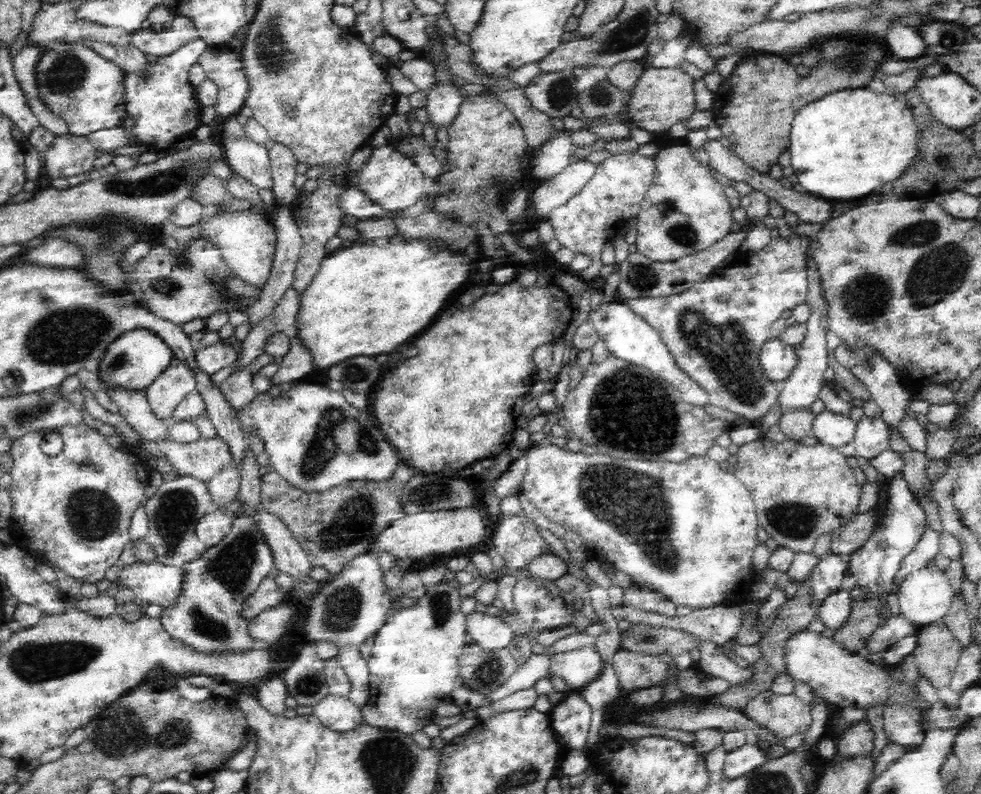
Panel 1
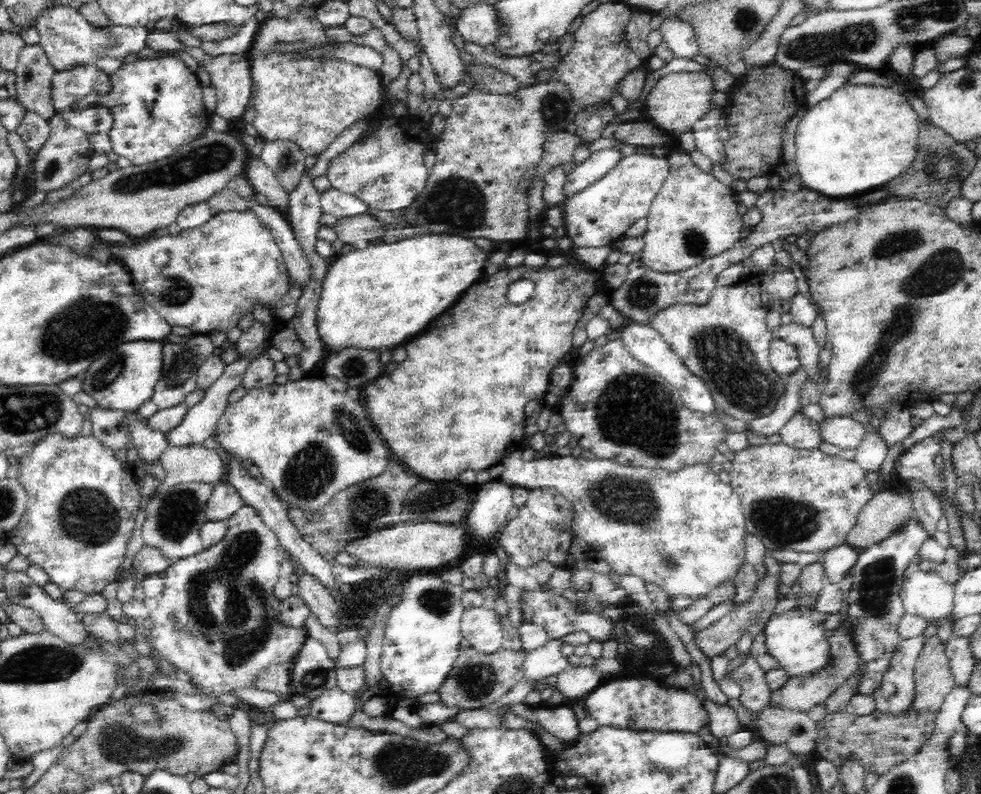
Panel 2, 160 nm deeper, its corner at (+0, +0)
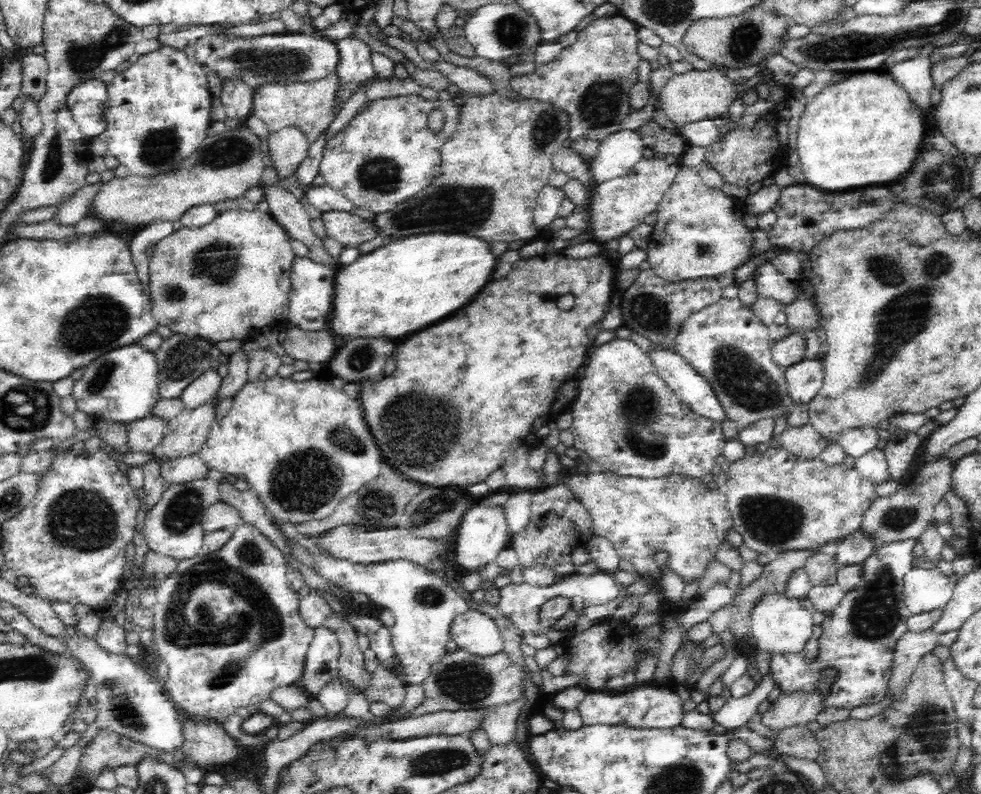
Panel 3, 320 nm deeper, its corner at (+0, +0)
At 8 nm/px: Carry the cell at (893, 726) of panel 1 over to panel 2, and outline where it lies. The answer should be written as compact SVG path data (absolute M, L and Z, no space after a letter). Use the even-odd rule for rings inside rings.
M925 637L902 639L891 664L875 690L876 710L900 716L912 710L915 700L915 669Z

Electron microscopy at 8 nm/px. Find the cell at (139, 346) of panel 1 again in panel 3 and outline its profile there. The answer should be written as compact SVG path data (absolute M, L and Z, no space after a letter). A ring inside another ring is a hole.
M137 343L102 353L84 367L84 373L74 383L71 395L76 400L77 409L93 419L129 424L144 418L151 414L154 404L161 399L159 365L155 353Z

